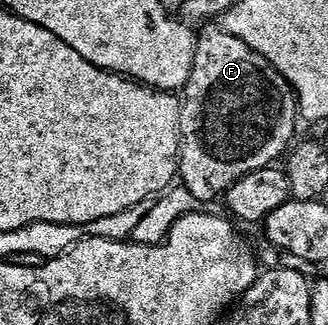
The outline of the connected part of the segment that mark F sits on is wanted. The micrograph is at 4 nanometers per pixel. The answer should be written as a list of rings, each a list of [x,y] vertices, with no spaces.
[[[219,25],[202,26],[196,32],[196,37],[197,44],[195,45],[195,53],[193,54],[193,68],[191,69],[189,84],[185,86],[183,92],[183,102],[181,105],[179,179],[193,197],[197,197],[199,201],[208,204],[220,200],[224,196],[225,191],[231,189],[231,185],[235,185],[235,181],[239,181],[239,177],[247,177],[247,173],[255,173],[255,169],[274,166],[290,150],[291,144],[294,142],[293,134],[297,131],[297,123],[299,124],[299,112],[297,109],[297,95],[293,92],[292,85],[263,56],[255,53],[255,49],[251,49],[243,41],[239,41],[239,37],[227,33]]]

